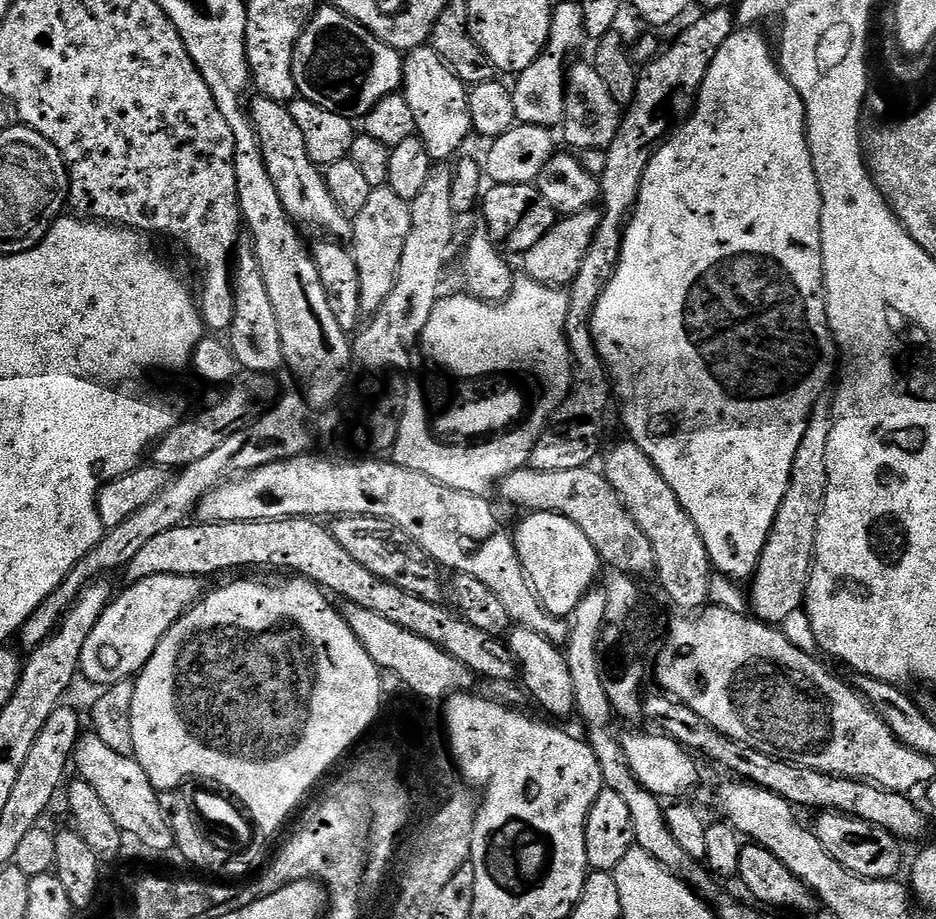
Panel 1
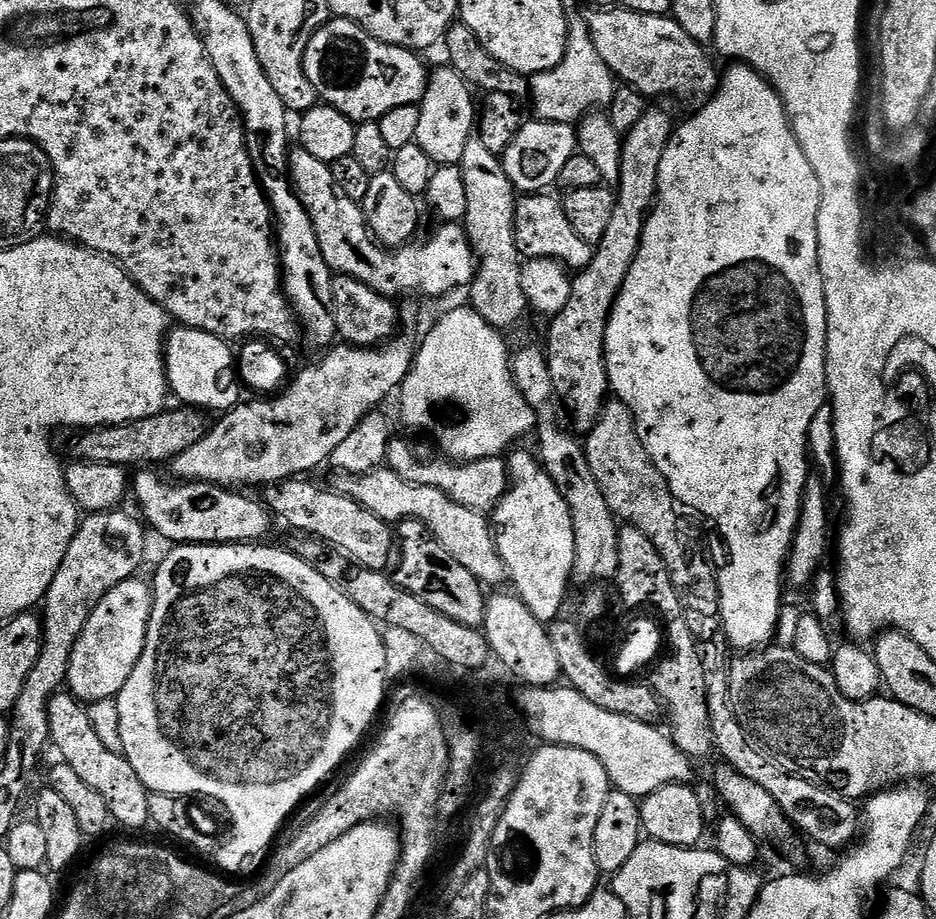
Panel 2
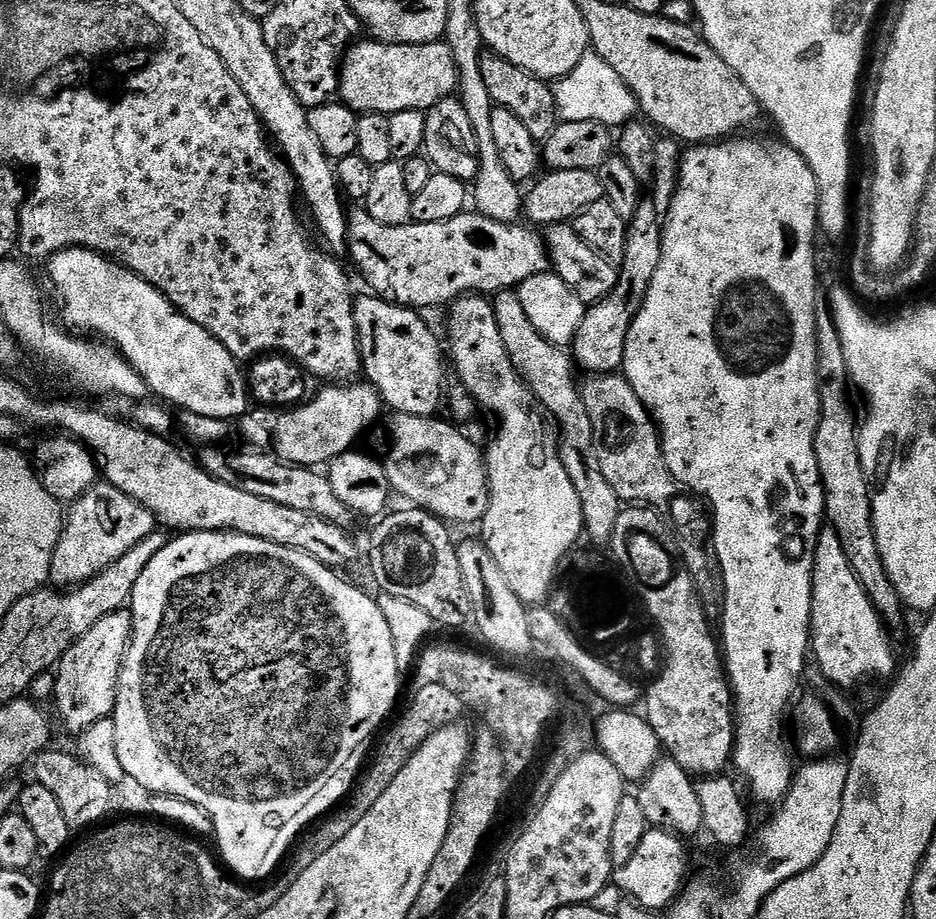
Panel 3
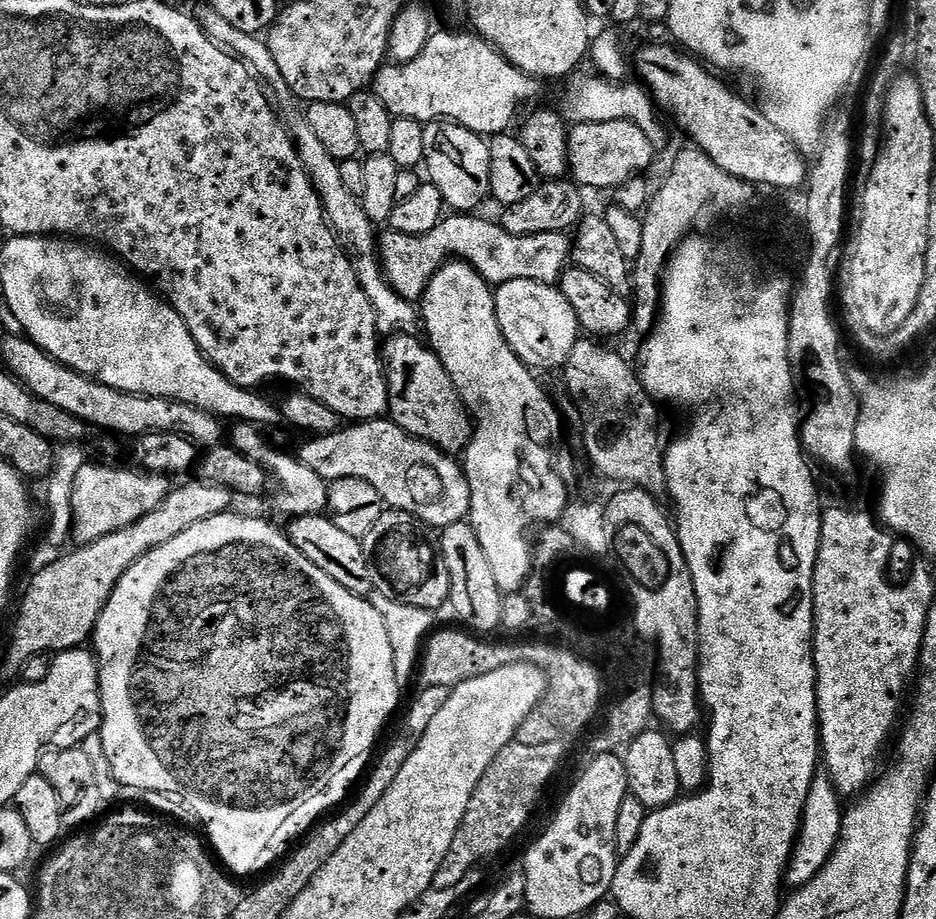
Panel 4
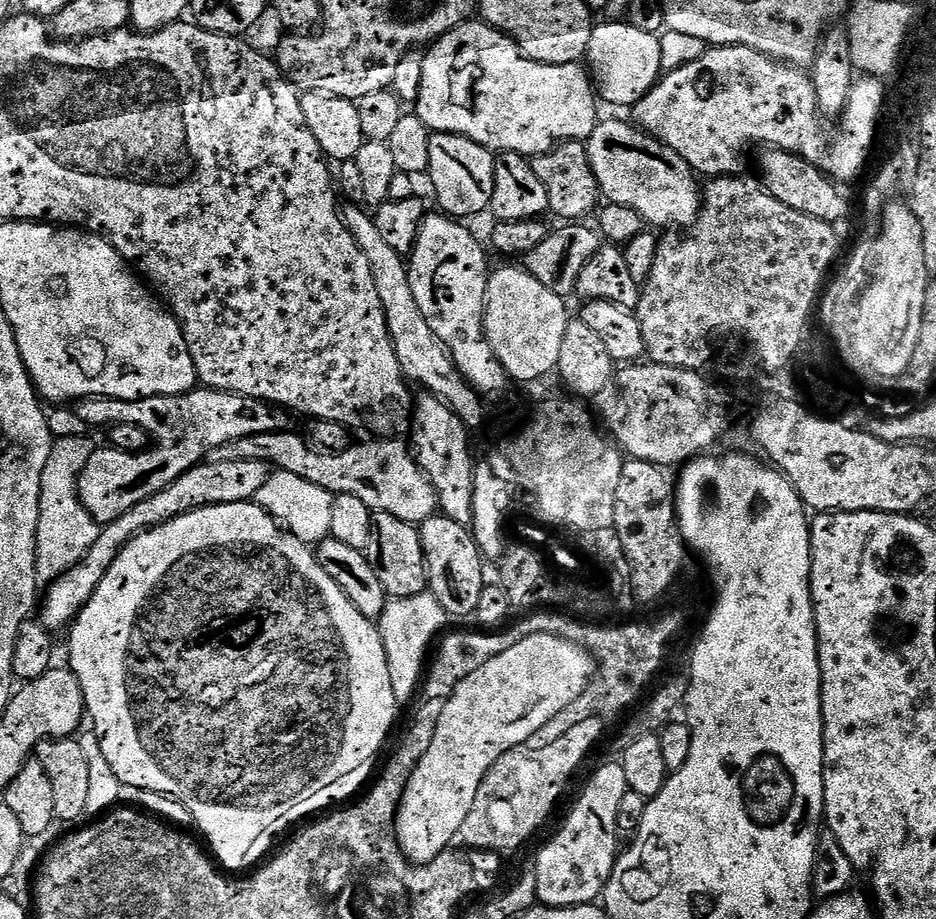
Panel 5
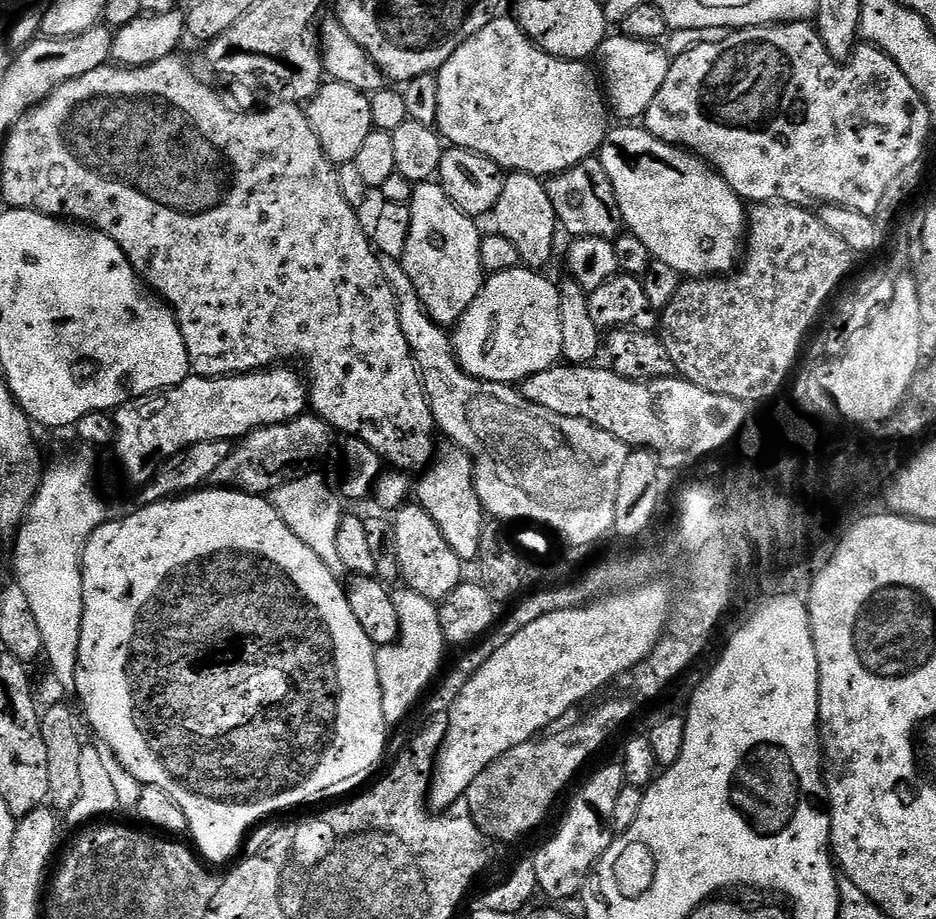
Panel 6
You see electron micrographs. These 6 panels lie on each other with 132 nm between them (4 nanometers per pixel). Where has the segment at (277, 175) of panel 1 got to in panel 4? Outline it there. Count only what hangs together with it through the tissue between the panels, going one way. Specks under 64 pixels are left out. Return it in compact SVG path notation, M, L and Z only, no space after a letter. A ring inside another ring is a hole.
M448 214L430 234L398 234L391 230L379 237L380 265L388 281L402 294L402 298L413 302L424 295L426 286L434 274L453 258L469 264L480 273L480 277L493 286L515 280L541 280L543 284L559 285L560 276L570 267L572 245L569 233L534 234L519 236L510 234L495 219L483 220L480 214Z

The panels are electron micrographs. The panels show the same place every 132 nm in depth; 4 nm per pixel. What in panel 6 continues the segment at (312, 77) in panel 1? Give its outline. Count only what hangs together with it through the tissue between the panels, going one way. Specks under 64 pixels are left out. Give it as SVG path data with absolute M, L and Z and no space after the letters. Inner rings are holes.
M497 15L485 28L478 30L478 34L474 34L465 44L458 46L458 50L454 50L452 57L441 66L436 76L438 82L438 118L435 127L449 145L482 154L486 158L490 158L502 170L525 172L541 178L557 176L560 172L578 166L578 162L593 159L599 153L604 139L607 138L610 131L610 123L608 124L610 108L606 103L605 89L602 87L597 73L595 71L592 73L587 68L588 66L587 63L578 60L559 60L557 56L551 56L550 53L544 52L532 42L532 39L520 29L520 25L511 15Z

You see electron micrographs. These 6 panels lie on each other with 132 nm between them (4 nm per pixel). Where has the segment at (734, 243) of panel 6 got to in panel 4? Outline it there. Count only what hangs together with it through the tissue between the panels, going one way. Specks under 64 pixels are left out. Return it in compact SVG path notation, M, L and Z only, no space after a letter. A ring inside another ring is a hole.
M630 121L573 123L568 134L568 170L571 179L585 189L621 189L632 177L647 173L652 155L650 139Z

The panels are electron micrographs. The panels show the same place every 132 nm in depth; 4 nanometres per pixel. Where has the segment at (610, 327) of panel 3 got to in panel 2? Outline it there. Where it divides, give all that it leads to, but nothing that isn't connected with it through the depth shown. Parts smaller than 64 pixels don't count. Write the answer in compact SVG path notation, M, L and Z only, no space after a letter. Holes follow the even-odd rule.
M648 106L642 118L623 137L622 146L622 170L620 171L620 183L615 185L616 205L614 215L610 217L610 227L606 230L606 238L598 245L595 245L590 266L577 271L572 282L572 293L570 302L562 311L551 317L548 328L548 365L550 376L554 382L554 390L557 397L562 401L562 408L565 413L572 415L571 427L577 433L587 434L598 422L600 411L606 403L609 395L608 371L606 370L606 358L604 357L604 339L606 338L608 319L612 313L614 302L618 298L622 286L626 282L626 276L630 274L630 266L640 249L644 223L648 220L648 214L652 211L652 205L656 198L656 187L658 186L658 165L662 163L662 154L666 154L666 146L670 142L674 131L672 116L664 108Z

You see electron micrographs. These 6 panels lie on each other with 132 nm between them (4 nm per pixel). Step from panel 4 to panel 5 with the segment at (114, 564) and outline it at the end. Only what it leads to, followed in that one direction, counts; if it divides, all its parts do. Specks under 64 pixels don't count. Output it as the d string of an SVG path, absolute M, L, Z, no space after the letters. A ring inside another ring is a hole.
M209 459L188 469L176 481L170 483L170 486L138 502L138 506L130 506L130 510L126 510L126 514L118 517L113 524L105 524L101 527L98 542L94 542L91 550L69 572L47 585L42 596L38 620L48 630L67 629L90 602L94 590L98 590L98 582L102 582L106 570L110 570L110 566L116 561L124 545L129 544L135 536L147 532L149 528L170 522L176 516L193 512L195 508L219 504L246 504L255 501L258 490L266 486L269 475L270 465L265 461L214 462Z

